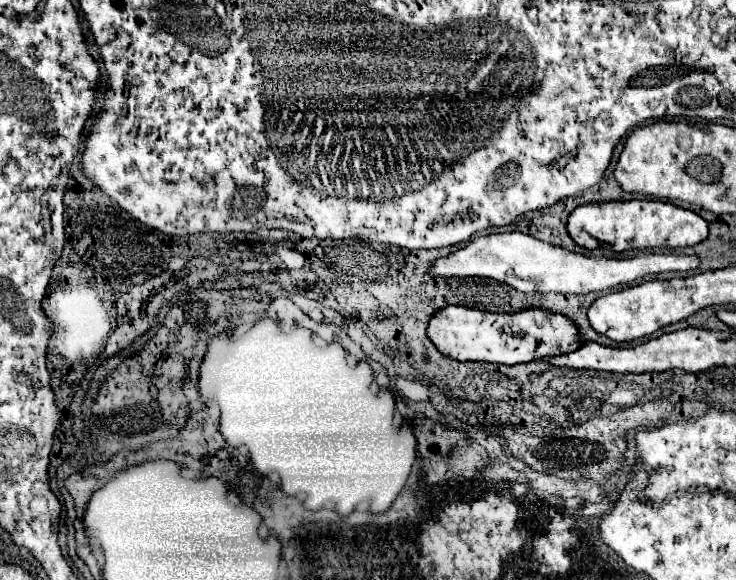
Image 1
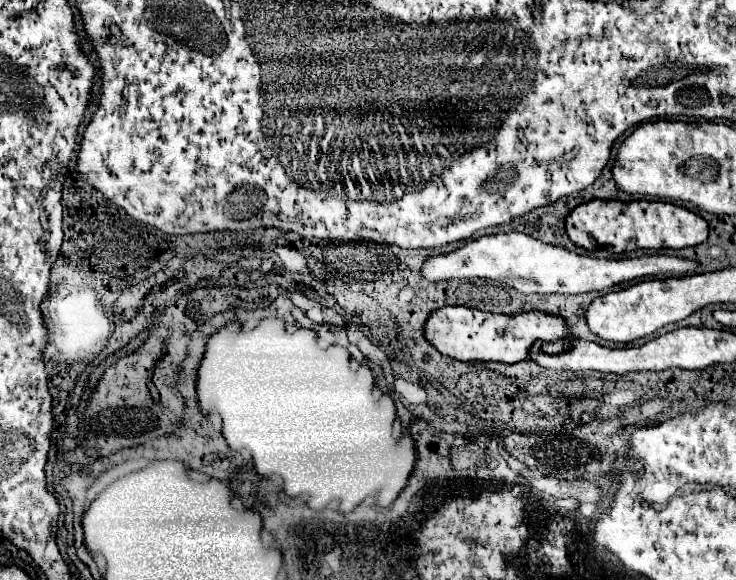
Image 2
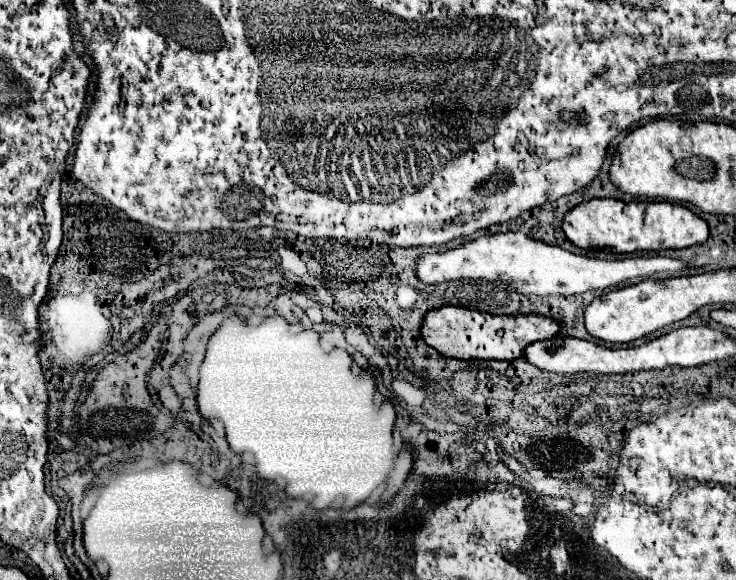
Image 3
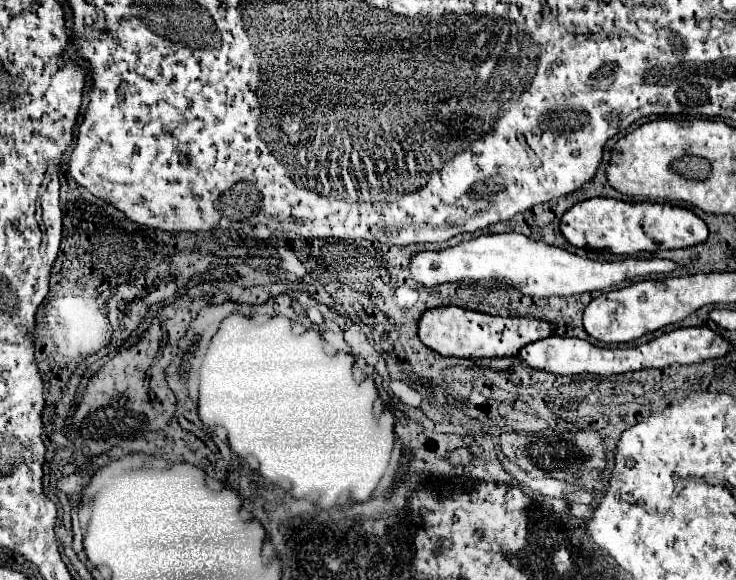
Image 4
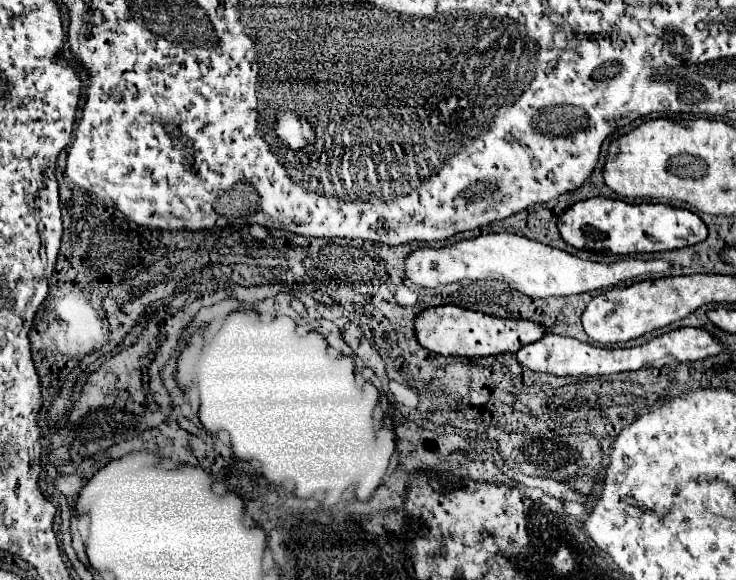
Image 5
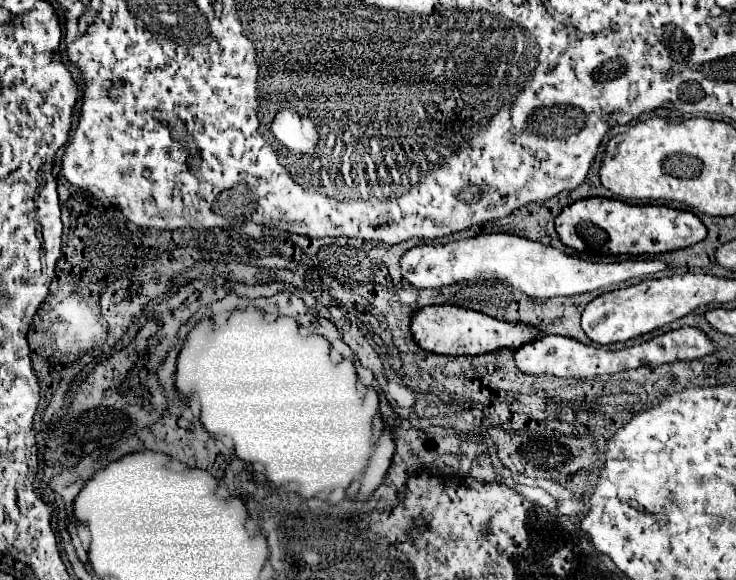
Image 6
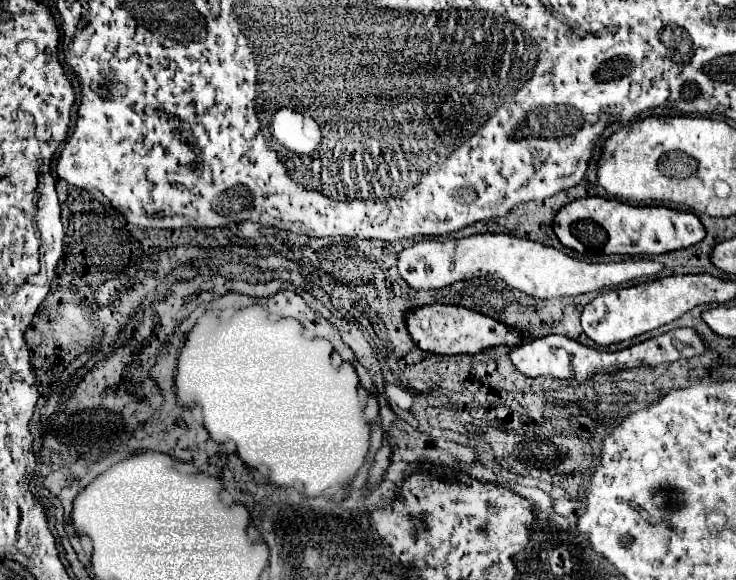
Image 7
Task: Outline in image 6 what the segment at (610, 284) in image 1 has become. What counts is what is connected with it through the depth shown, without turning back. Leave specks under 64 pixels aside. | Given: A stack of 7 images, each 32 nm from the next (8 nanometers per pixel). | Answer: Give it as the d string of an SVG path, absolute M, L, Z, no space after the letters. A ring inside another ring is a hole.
M478 234L466 240L448 244L422 244L402 256L402 274L416 288L440 288L460 280L502 280L532 298L574 296L592 290L604 290L612 284L626 282L628 278L642 278L666 270L662 260L624 260L614 264L586 262L576 256L564 254L552 246L520 238L514 234Z

